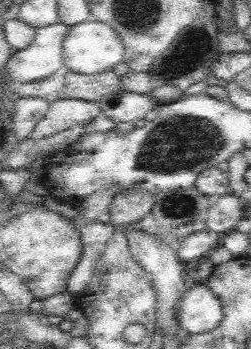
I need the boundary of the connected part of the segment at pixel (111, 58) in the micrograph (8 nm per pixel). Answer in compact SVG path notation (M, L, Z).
M90 19L90 21L78 23L74 27L68 27L68 35L64 37L64 43L62 43L62 55L64 55L62 63L70 71L74 71L78 75L96 75L100 71L108 71L114 65L122 63L124 43L112 27L108 27L106 23L98 23L98 21Z

